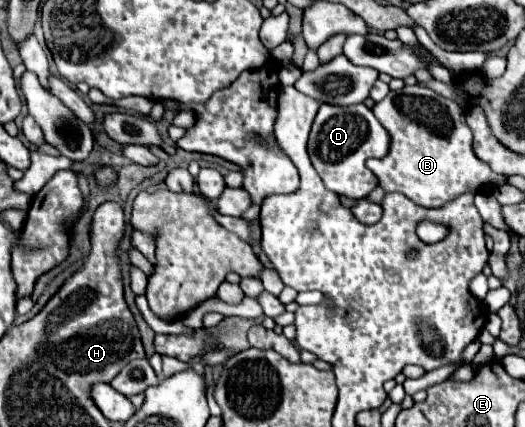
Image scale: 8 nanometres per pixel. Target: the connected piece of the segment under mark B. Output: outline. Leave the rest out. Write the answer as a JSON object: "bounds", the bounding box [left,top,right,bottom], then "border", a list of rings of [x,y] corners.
{"bounds":[367,84,507,208],"border":[[[415,84],[415,86],[405,86],[399,92],[389,92],[387,98],[377,102],[373,106],[373,114],[377,120],[387,128],[391,134],[391,150],[385,158],[379,160],[367,160],[367,168],[373,170],[379,178],[379,186],[385,192],[401,192],[419,206],[425,208],[441,208],[447,202],[455,200],[461,194],[479,194],[489,186],[503,184],[507,176],[495,174],[483,160],[477,158],[473,152],[473,132],[465,122],[465,110],[461,110],[453,100],[439,96],[437,92]]]}

